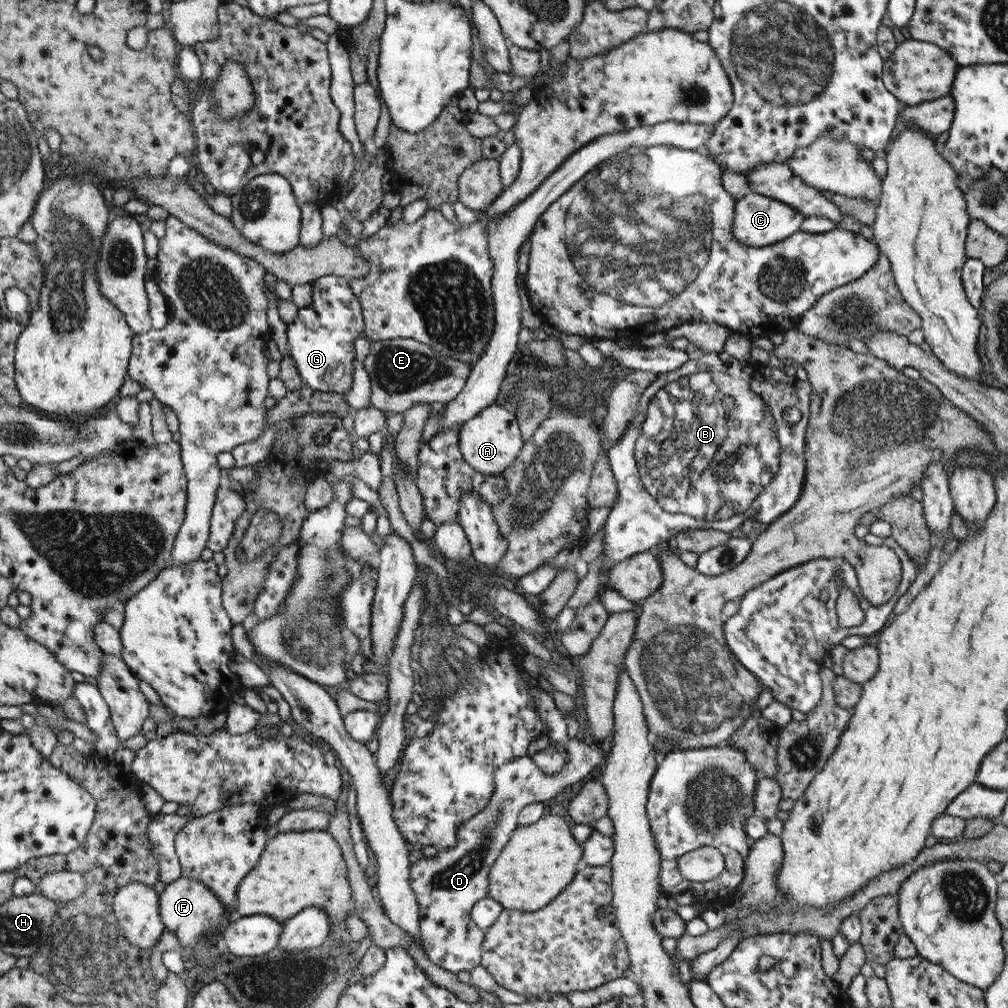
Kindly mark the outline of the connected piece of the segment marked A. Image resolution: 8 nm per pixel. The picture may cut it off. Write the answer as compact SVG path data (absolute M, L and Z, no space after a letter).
M491 405L460 428L459 448L463 460L479 474L497 476L515 461L523 447L523 438L514 411L507 406Z

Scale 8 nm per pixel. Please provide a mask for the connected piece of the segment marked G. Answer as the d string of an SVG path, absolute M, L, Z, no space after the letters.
M328 275L311 282L310 306L301 308L291 325L287 326L290 357L311 390L326 393L345 393L352 389L354 340L364 336L364 312L360 299L354 294L349 279Z

